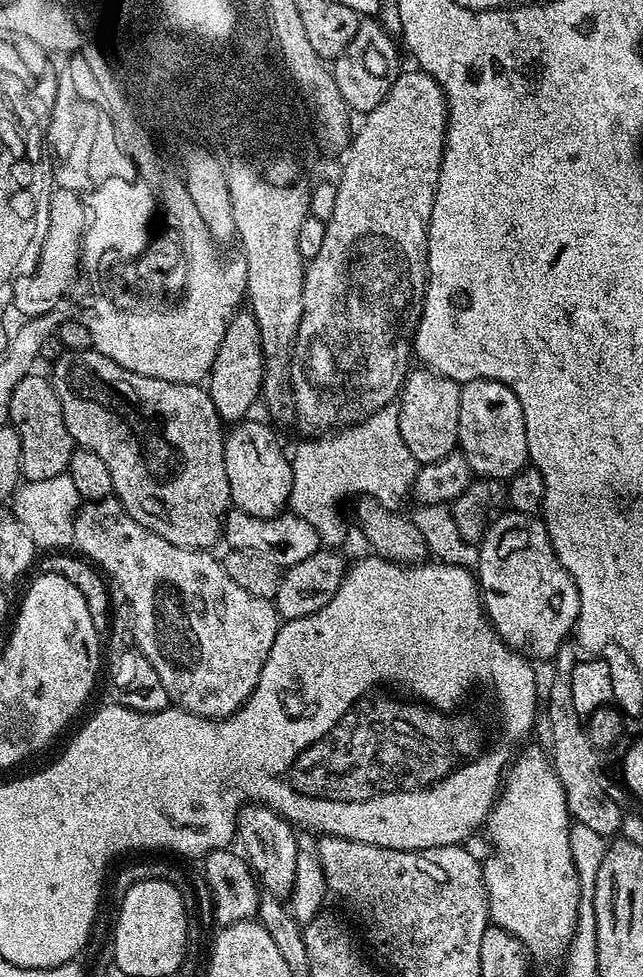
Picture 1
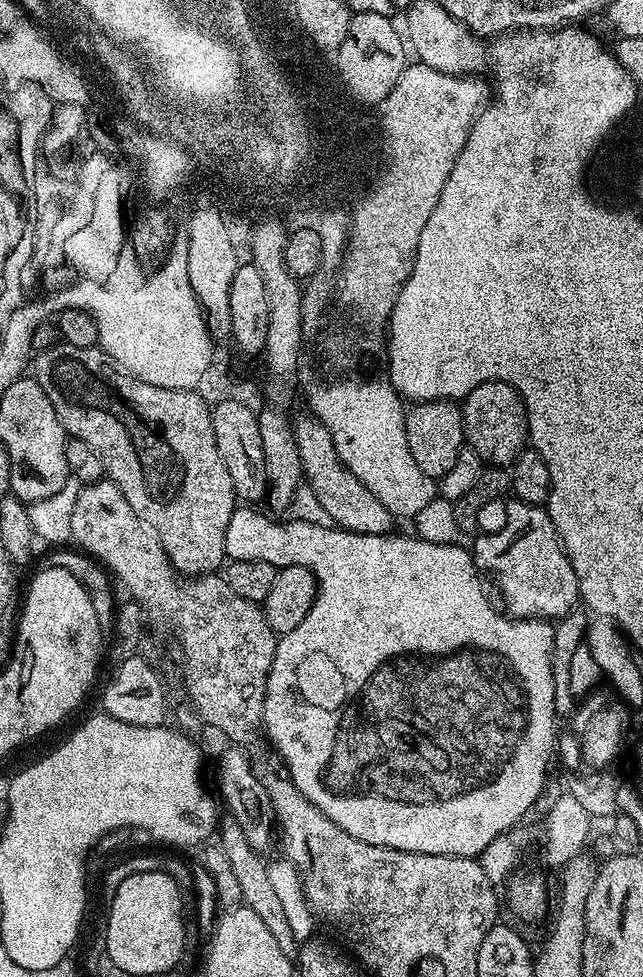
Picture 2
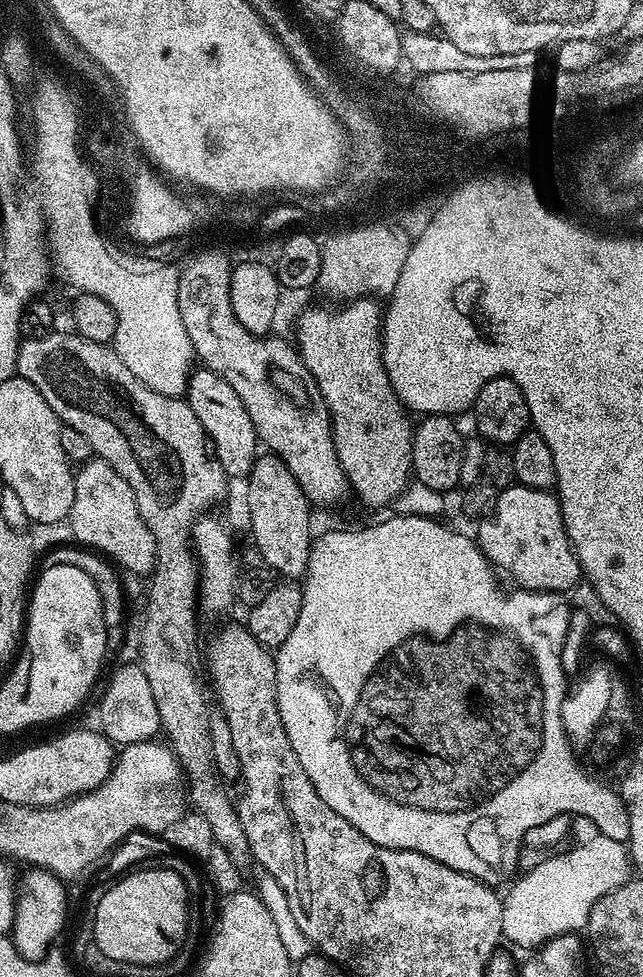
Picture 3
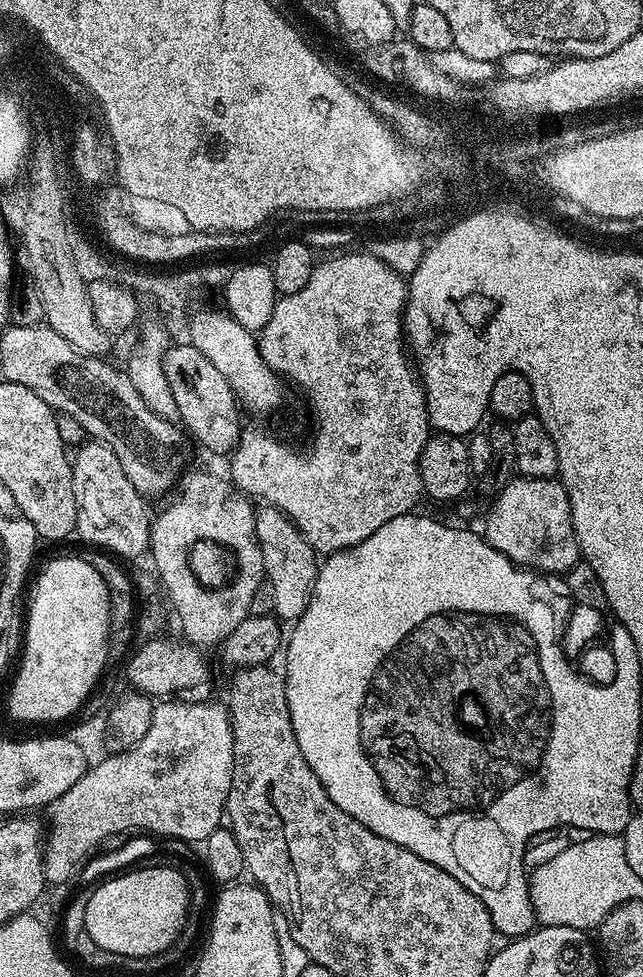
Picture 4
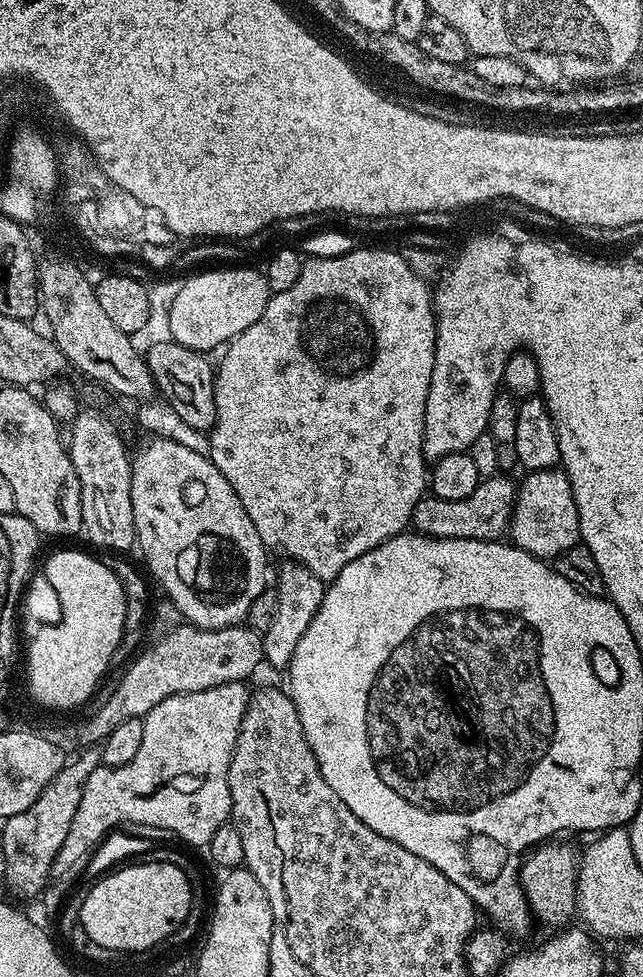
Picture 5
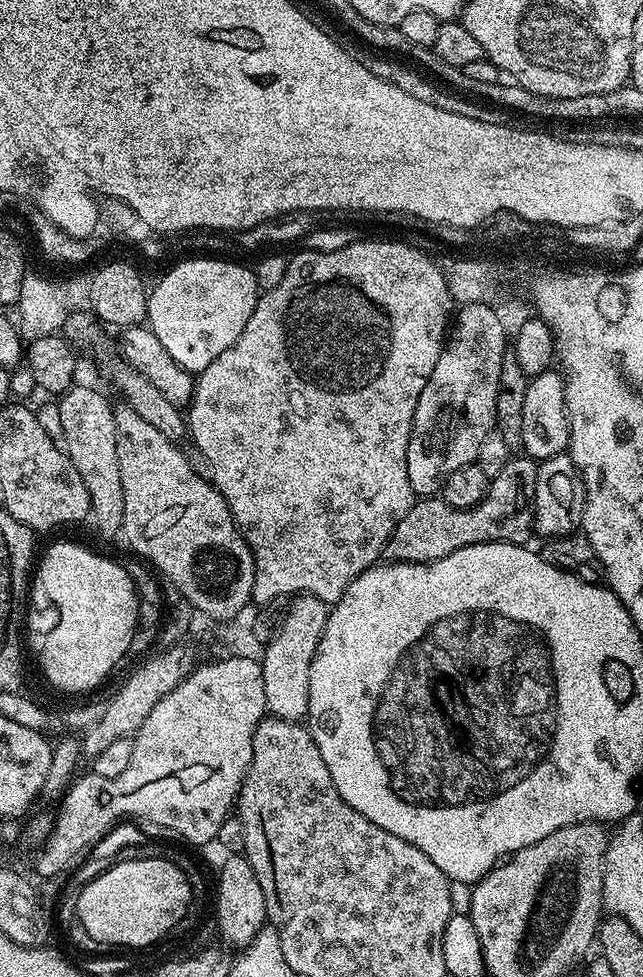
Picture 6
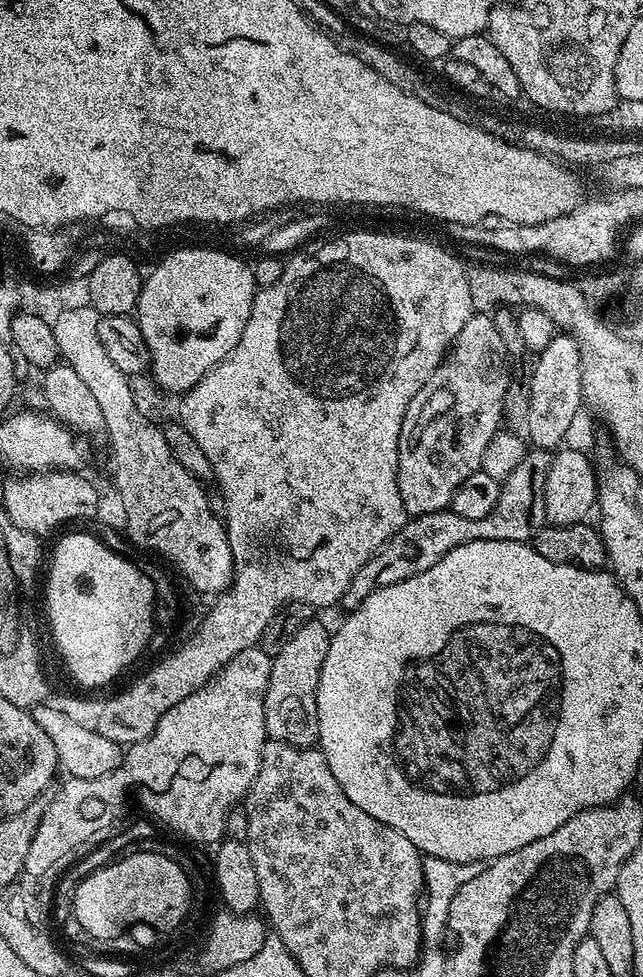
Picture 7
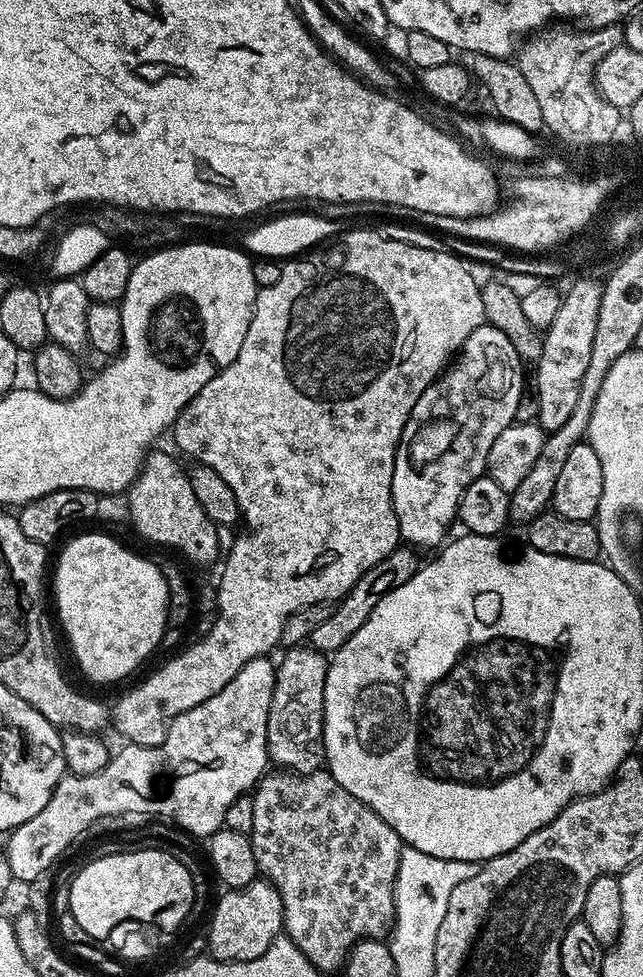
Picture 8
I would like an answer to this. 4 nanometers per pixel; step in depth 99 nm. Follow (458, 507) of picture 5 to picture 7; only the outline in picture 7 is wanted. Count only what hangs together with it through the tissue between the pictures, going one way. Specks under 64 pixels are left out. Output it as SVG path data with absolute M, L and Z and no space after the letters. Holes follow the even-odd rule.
M533 447L525 451L522 462L510 470L510 474L502 482L498 506L486 514L486 518L461 518L451 510L431 512L421 516L413 516L398 529L393 536L380 547L375 556L350 578L350 586L338 602L345 613L353 612L370 594L386 586L394 586L406 578L414 578L414 574L422 574L422 570L430 570L434 562L442 562L450 550L463 544L485 540L486 542L518 542L529 543L546 527L546 474L550 474L553 453L546 448Z

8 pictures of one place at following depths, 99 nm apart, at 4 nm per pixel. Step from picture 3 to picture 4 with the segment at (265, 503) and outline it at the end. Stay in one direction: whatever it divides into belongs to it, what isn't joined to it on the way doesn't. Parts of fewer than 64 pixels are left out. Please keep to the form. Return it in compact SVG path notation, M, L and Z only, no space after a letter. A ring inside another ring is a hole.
M267 506L261 509L256 512L256 537L262 550L266 583L274 590L275 615L281 621L294 622L306 610L312 596L318 571L318 554L285 512Z

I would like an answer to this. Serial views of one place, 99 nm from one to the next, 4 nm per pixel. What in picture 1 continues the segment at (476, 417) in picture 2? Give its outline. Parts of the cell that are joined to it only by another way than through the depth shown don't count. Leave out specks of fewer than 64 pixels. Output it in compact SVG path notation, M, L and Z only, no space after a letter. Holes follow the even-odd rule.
M468 380L460 385L460 409L458 410L459 451L463 452L468 467L477 477L486 480L509 481L529 463L528 431L524 411L510 386L497 380Z

